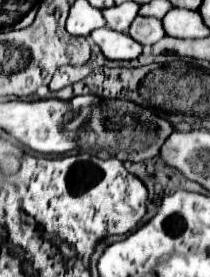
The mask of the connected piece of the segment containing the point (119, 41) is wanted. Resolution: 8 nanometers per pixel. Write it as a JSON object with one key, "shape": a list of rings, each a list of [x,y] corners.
{"shape":[[[99,28],[93,30],[89,36],[101,48],[107,60],[133,60],[143,52],[143,46],[139,46],[139,42],[135,42],[129,34]]]}

